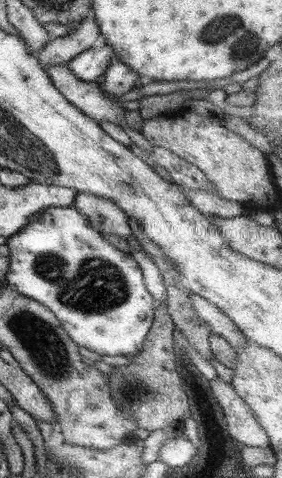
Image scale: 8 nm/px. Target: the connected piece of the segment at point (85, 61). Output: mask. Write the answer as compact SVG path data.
M100 42L96 47L77 55L67 64L78 79L96 82L98 77L107 70L114 56L115 51L108 44Z

